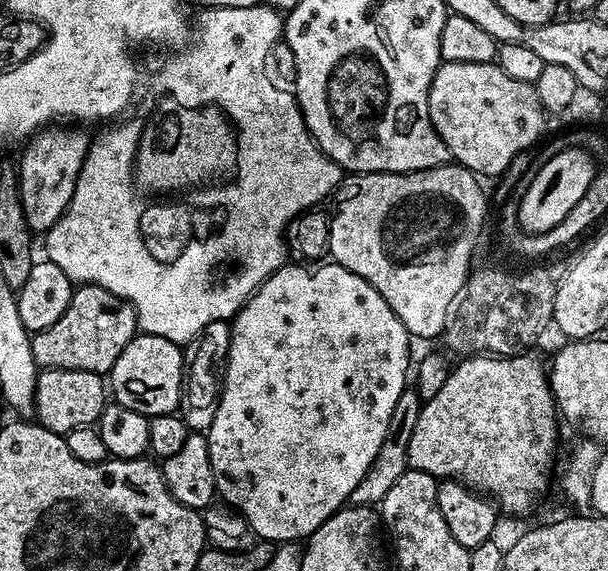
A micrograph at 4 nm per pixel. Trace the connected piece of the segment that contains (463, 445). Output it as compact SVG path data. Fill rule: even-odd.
M518 353L508 357L496 355L475 355L465 357L461 363L452 368L448 377L439 389L439 393L430 400L422 402L419 421L415 421L415 433L411 433L411 445L407 445L407 457L412 470L431 473L441 481L456 481L472 487L482 496L488 497L502 512L509 515L525 515L537 503L537 498L549 487L549 474L553 471L553 458L557 455L557 423L559 424L559 412L557 402L553 400L553 390L549 387L547 367L540 363L533 353Z

